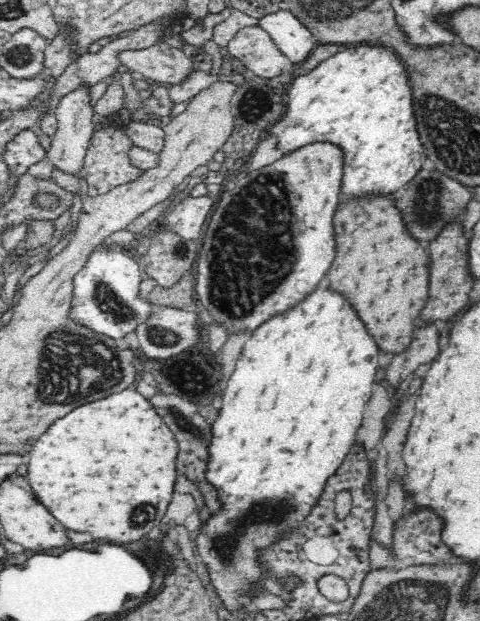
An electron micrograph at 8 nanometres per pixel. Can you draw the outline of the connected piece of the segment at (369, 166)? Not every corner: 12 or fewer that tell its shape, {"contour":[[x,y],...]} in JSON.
{"contour":[[393,51],[299,72],[267,137],[341,149],[345,201],[393,195],[426,151]]}

